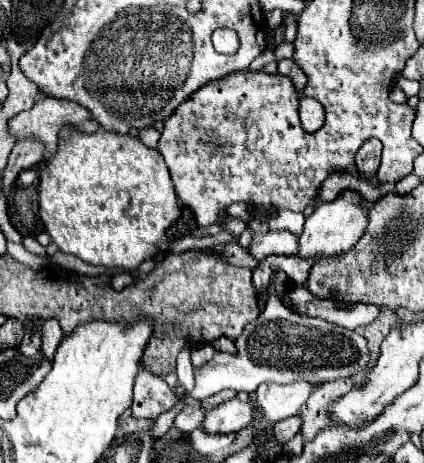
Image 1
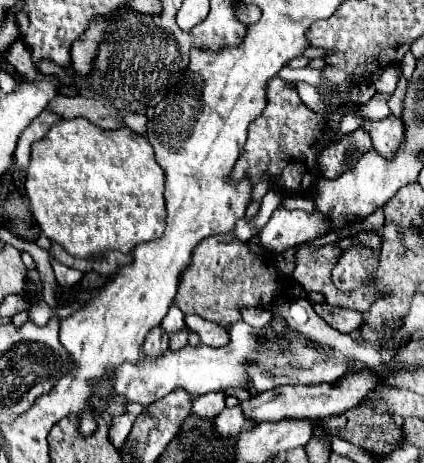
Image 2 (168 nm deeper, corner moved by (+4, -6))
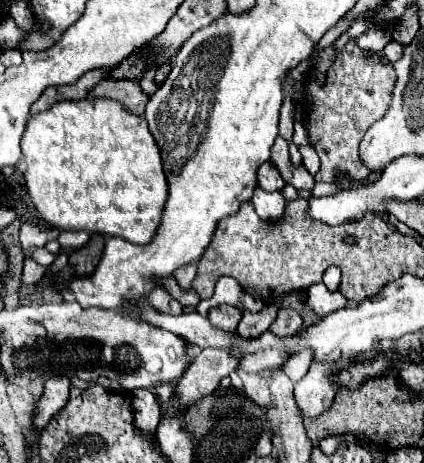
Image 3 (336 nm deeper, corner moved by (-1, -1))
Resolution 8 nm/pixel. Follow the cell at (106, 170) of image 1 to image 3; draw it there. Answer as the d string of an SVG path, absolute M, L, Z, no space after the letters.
M86 97L80 101L60 101L50 105L46 111L40 111L36 115L32 115L26 123L26 131L22 135L22 153L26 159L26 189L28 195L32 199L32 203L36 205L36 211L40 213L40 217L44 221L48 221L52 227L58 229L66 229L66 231L78 231L78 229L88 229L90 233L104 233L104 235L118 235L124 237L130 243L136 245L146 245L152 241L152 235L156 233L156 227L160 225L160 215L162 215L162 207L164 207L164 197L166 197L166 175L162 169L162 159L160 159L160 151L156 147L156 141L148 129L148 123L144 117L130 113L120 101L108 99L108 97Z

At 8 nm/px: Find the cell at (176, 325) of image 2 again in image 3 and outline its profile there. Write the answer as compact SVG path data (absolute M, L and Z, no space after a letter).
M198 261L188 263L188 267L184 265L184 267L180 267L180 269L174 271L174 273L176 273L176 279L178 279L178 283L180 283L182 289L188 289L188 287L190 287L192 279L196 277L196 269L198 269Z

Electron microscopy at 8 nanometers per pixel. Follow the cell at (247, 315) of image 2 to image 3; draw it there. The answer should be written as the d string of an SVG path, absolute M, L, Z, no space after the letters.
M220 277L218 283L216 283L216 289L214 289L214 295L210 299L202 299L196 307L196 311L200 315L206 317L208 309L220 305L220 303L230 303L230 305L240 305L240 295L242 295L242 287L238 285L236 279L232 277Z

